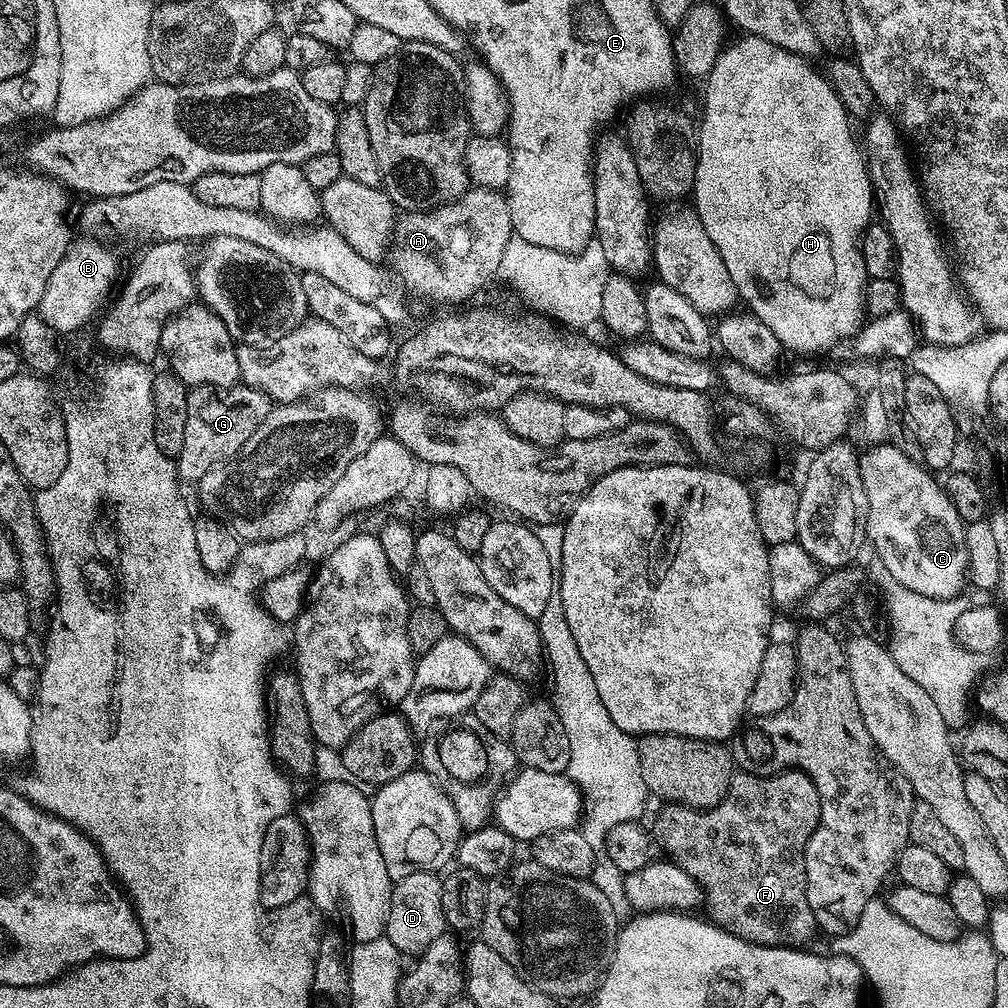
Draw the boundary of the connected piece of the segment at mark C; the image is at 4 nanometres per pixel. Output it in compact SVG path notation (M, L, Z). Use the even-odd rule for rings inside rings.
M890 442L880 444L877 446L872 446L867 449L869 451L868 453L863 453L863 455L860 456L860 478L862 482L864 483L864 489L866 490L866 498L868 499L868 534L866 537L867 543L870 545L872 544L872 548L874 551L876 551L876 556L878 559L880 559L879 567L883 569L885 572L888 572L889 575L893 576L898 582L902 584L902 586L906 586L907 589L909 590L914 590L915 593L917 594L924 594L927 598L932 598L932 599L942 599L942 600L951 600L953 598L958 597L957 595L959 594L960 591L963 590L964 584L966 588L966 581L968 580L968 554L966 552L966 530L964 529L964 520L962 518L958 518L958 510L954 510L954 502L950 502L950 498L946 493L944 493L944 485L941 483L939 479L936 480L931 471L923 463L917 462L913 457L907 456L906 454L902 454L902 450L900 448L895 448L893 444Z

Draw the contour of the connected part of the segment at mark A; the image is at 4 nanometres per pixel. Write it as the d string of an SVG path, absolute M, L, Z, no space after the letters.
M473 187L450 204L426 212L404 212L392 225L390 268L404 279L403 287L408 287L418 299L460 304L483 284L494 280L502 262L502 250L506 250L506 242L513 235L505 193Z

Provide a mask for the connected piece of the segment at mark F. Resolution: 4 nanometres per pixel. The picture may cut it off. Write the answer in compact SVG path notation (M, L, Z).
M789 770L787 772L777 772L774 776L755 776L749 772L737 771L732 777L728 793L712 808L688 808L684 804L663 805L664 809L656 816L656 821L650 824L650 831L657 849L660 848L665 857L677 864L686 874L690 876L700 888L702 893L702 908L704 906L707 919L711 923L717 924L722 930L734 934L751 944L766 944L769 946L779 946L782 948L799 948L803 949L812 940L812 935L817 935L816 919L814 910L810 910L810 902L806 898L806 846L814 834L814 830L820 821L820 799L818 790L814 782L805 772Z

